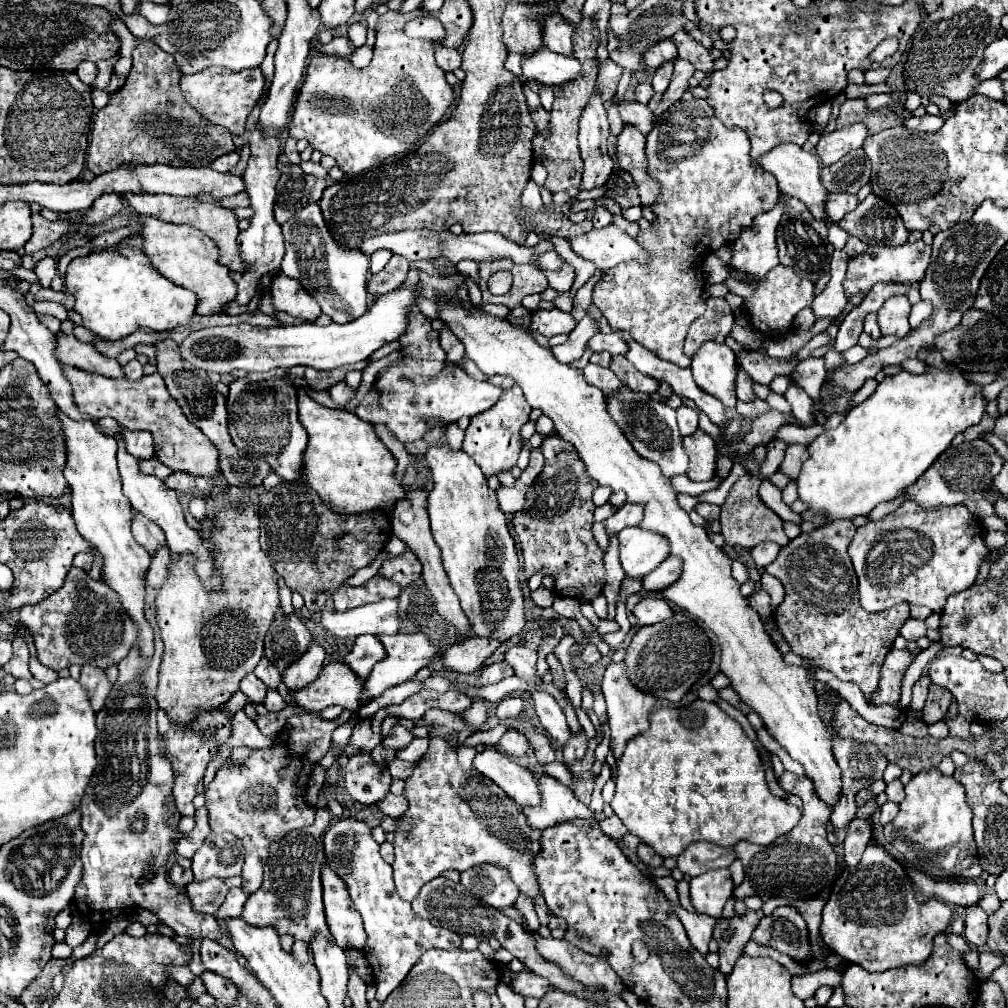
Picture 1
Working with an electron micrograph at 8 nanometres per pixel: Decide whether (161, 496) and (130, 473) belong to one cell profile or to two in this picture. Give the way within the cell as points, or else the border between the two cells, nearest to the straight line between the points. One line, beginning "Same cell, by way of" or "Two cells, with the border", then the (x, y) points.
Same cell, by way of (144, 488)

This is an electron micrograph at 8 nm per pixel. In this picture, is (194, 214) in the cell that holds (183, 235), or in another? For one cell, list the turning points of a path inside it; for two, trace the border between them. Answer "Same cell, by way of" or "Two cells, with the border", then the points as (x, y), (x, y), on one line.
Two cells, with the border (149, 216), (164, 222), (188, 225), (201, 230), (216, 243), (219, 253)

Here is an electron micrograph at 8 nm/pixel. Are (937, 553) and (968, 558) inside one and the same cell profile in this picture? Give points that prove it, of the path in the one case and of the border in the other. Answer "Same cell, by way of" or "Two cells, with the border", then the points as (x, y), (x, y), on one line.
Same cell, by way of (967, 559)

